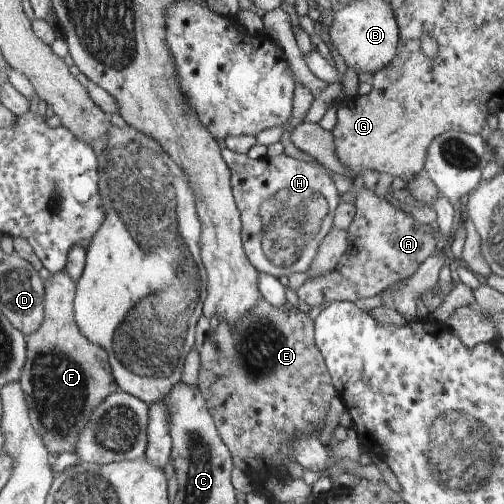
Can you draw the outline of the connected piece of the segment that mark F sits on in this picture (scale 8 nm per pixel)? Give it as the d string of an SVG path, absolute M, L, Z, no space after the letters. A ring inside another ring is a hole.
M65 270L46 280L45 322L36 332L26 337L26 360L30 360L30 364L26 364L26 372L19 382L24 386L30 404L31 422L49 453L54 456L70 453L70 450L74 452L78 434L86 426L84 422L88 422L94 406L100 404L110 392L120 389L117 380L112 378L113 372L108 364L109 354L101 345L88 342L88 337L81 332L80 326L76 326L77 322L74 322L74 288L77 288L74 282ZM44 368L50 370L44 374Z

